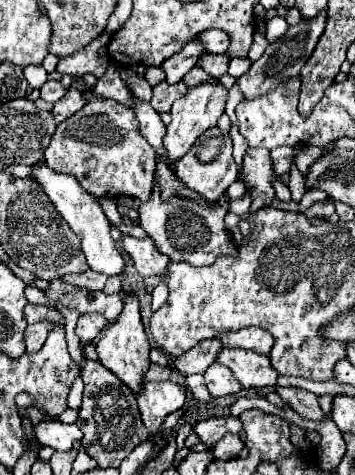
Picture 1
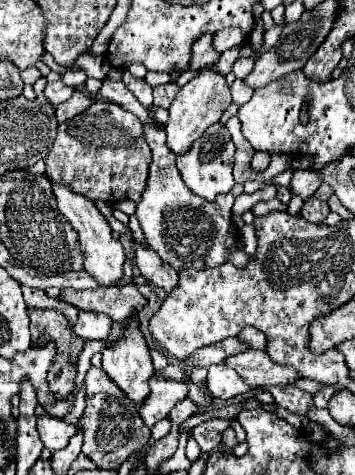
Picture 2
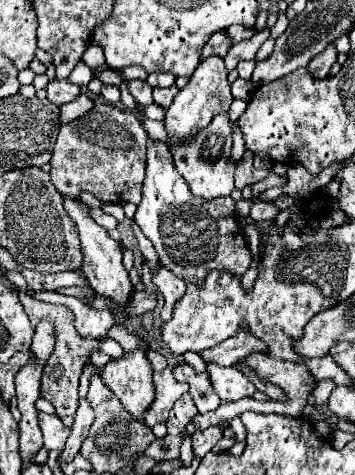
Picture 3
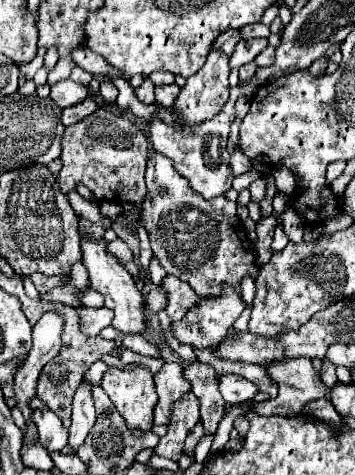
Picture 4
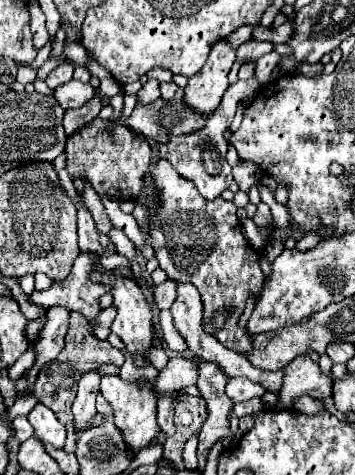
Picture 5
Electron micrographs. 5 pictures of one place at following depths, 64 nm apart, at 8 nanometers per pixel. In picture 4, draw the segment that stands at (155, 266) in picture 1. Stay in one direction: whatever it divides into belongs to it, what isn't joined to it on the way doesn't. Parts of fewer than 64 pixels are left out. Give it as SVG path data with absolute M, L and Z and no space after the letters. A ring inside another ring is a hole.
M166 276L164 282L162 282L162 286L168 290L170 302L168 302L166 312L170 314L172 320L184 318L184 312L188 308L192 308L192 306L198 304L198 298L200 296L196 296L196 292L192 292L192 286L190 284L184 284L182 280L178 280L174 276Z

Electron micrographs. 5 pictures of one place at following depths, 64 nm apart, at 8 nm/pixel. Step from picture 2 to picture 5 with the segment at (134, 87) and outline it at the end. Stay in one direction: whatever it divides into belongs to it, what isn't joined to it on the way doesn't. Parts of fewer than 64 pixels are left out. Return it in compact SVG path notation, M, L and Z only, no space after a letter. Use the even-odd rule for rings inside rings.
M146 80L146 84L138 90L138 100L148 104L148 102L154 102L160 98L160 84L158 80Z

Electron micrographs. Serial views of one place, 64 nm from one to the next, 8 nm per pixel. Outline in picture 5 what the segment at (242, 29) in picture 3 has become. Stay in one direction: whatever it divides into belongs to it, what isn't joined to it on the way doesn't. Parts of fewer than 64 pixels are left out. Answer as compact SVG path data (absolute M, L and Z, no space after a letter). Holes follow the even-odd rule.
M288 20L286 24L278 26L274 30L268 30L268 28L260 28L260 25L256 25L256 30L253 30L252 38L261 41L270 41L278 44L285 44L287 40L292 36L292 20Z

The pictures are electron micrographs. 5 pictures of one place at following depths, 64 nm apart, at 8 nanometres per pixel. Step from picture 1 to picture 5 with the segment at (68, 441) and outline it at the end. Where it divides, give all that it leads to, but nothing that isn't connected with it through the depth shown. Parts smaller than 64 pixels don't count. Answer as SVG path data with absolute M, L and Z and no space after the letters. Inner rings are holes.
M36 404L34 410L28 414L28 422L34 426L36 436L42 442L52 444L54 448L64 448L66 428L62 422L58 422L58 418L50 412L50 408L46 408L44 404Z

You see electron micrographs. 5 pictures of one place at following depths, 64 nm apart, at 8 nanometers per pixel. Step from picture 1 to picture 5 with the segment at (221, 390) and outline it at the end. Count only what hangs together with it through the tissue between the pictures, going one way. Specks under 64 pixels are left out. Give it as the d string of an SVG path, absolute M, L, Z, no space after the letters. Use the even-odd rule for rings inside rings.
M232 378L232 380L228 380L226 386L228 386L226 394L234 402L244 402L244 400L250 400L250 398L260 398L260 396L266 394L266 390L258 382L252 382L248 378Z

